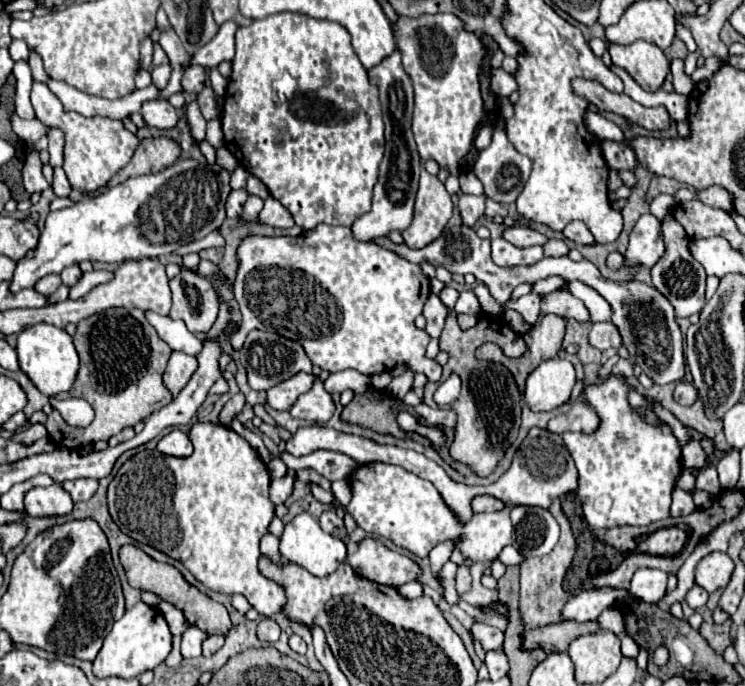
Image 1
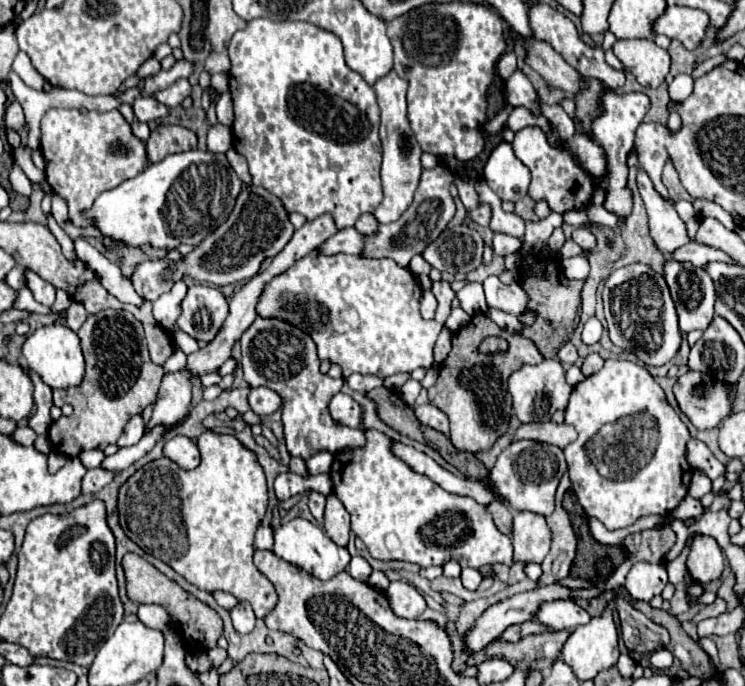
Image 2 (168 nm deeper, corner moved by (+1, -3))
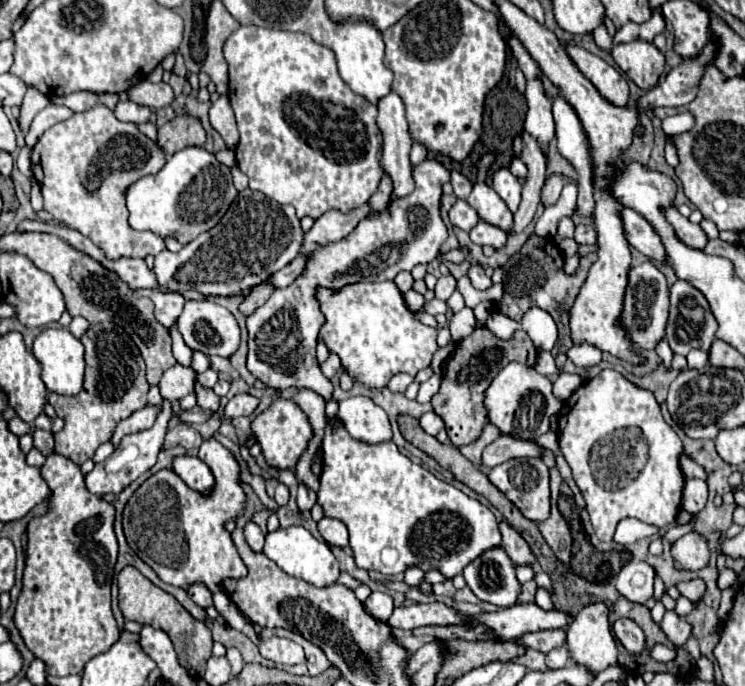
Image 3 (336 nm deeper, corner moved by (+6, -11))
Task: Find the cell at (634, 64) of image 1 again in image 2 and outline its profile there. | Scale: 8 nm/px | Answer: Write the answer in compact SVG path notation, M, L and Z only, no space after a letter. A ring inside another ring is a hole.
M617 39L613 51L643 87L659 87L669 73L669 53L653 39Z

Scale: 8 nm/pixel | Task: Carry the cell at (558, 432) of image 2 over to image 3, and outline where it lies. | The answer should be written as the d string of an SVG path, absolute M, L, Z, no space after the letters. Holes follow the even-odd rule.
M502 435L490 443L482 453L482 467L492 469L514 457L542 457L544 449L536 441L516 439L512 435Z

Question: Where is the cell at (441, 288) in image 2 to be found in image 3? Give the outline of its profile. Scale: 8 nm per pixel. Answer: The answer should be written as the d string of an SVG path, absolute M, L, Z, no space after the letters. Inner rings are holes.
M448 275L448 277L440 277L438 283L436 283L436 287L434 287L436 299L440 299L440 301L448 301L448 297L454 293L454 289L456 289L456 279L454 279L452 275Z

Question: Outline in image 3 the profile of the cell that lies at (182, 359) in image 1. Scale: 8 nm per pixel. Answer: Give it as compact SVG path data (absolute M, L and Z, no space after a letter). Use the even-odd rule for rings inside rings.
M162 401L162 411L158 413L154 425L148 429L148 431L140 431L140 433L134 433L130 437L124 437L120 447L116 447L116 451L112 453L112 457L108 457L104 463L96 465L88 475L86 475L86 489L94 495L106 495L106 493L120 493L124 487L128 487L134 479L138 479L144 471L148 471L154 463L156 463L156 457L164 445L164 437L166 437L166 431L168 431L168 423L170 419L174 417L174 411L172 411L172 403L170 401Z

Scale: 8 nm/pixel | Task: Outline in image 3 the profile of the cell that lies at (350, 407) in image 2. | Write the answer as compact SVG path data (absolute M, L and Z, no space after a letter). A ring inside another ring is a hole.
M350 397L340 401L338 419L354 439L366 443L380 443L392 437L388 415L368 397Z

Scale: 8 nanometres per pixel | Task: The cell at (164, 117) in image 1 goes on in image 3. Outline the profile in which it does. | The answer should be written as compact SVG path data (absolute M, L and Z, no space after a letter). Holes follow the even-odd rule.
M134 101L118 103L118 107L116 107L114 113L116 113L116 117L118 117L120 121L128 121L128 123L136 123L136 125L150 121L150 115L152 115L152 111L150 111L148 107L138 105L138 103L134 103Z

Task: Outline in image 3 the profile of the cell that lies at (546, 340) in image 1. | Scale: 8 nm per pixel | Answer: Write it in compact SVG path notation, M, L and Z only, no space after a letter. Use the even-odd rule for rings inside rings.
M532 235L524 245L522 249L510 257L510 261L504 265L504 297L500 299L500 305L498 305L498 311L508 315L510 319L514 321L522 321L522 315L524 311L528 311L532 305L538 305L538 297L540 295L546 295L550 297L550 313L562 323L562 329L558 329L558 343L554 345L552 349L552 355L558 355L558 353L566 353L570 347L572 347L572 339L570 339L570 327L568 327L568 315L566 311L570 311L570 307L574 305L574 299L582 287L582 283L586 281L586 275L588 275L588 269L592 267L592 263L596 261L596 253L590 253L586 257L580 259L580 265L578 265L578 271L576 275L566 275L562 271L562 265L564 265L564 259L562 259L562 253L558 249L558 245L554 243L552 237L536 237ZM512 303L516 303L518 311L520 313L506 313Z

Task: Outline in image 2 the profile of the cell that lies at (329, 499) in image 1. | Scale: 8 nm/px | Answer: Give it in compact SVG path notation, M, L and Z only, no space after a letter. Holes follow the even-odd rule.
M333 493L326 497L323 529L339 547L347 547L351 533L351 517Z

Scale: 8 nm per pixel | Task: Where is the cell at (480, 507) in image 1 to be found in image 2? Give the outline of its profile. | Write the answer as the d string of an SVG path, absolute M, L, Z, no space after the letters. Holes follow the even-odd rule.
M491 501L487 507L489 507L489 511L491 511L491 515L493 515L495 525L499 527L499 531L511 537L511 529L513 529L513 511L511 511L509 507L505 507L501 501Z

